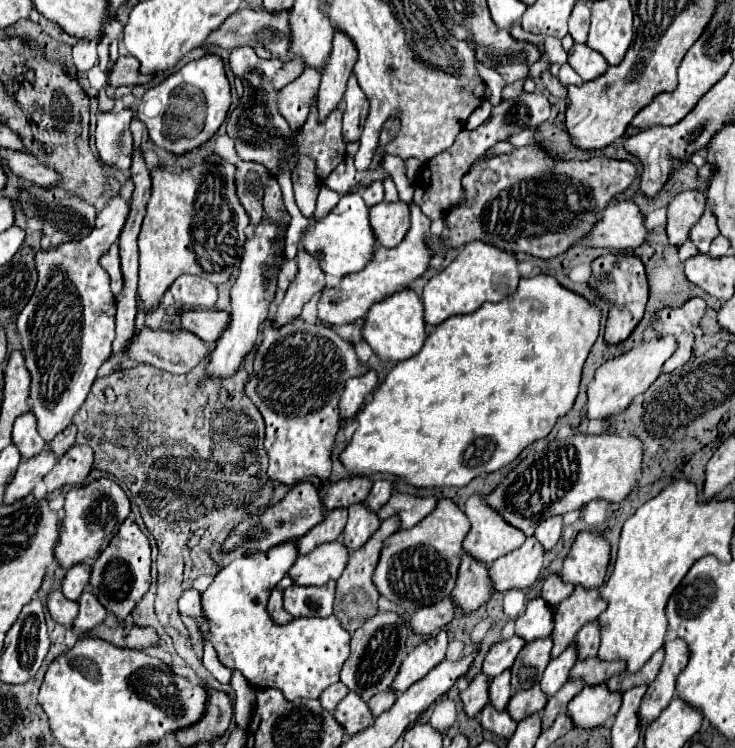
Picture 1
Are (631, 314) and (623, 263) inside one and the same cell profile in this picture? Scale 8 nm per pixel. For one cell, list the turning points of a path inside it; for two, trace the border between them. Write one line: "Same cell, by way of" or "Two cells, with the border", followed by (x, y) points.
Same cell, by way of (635, 309), (635, 286)

